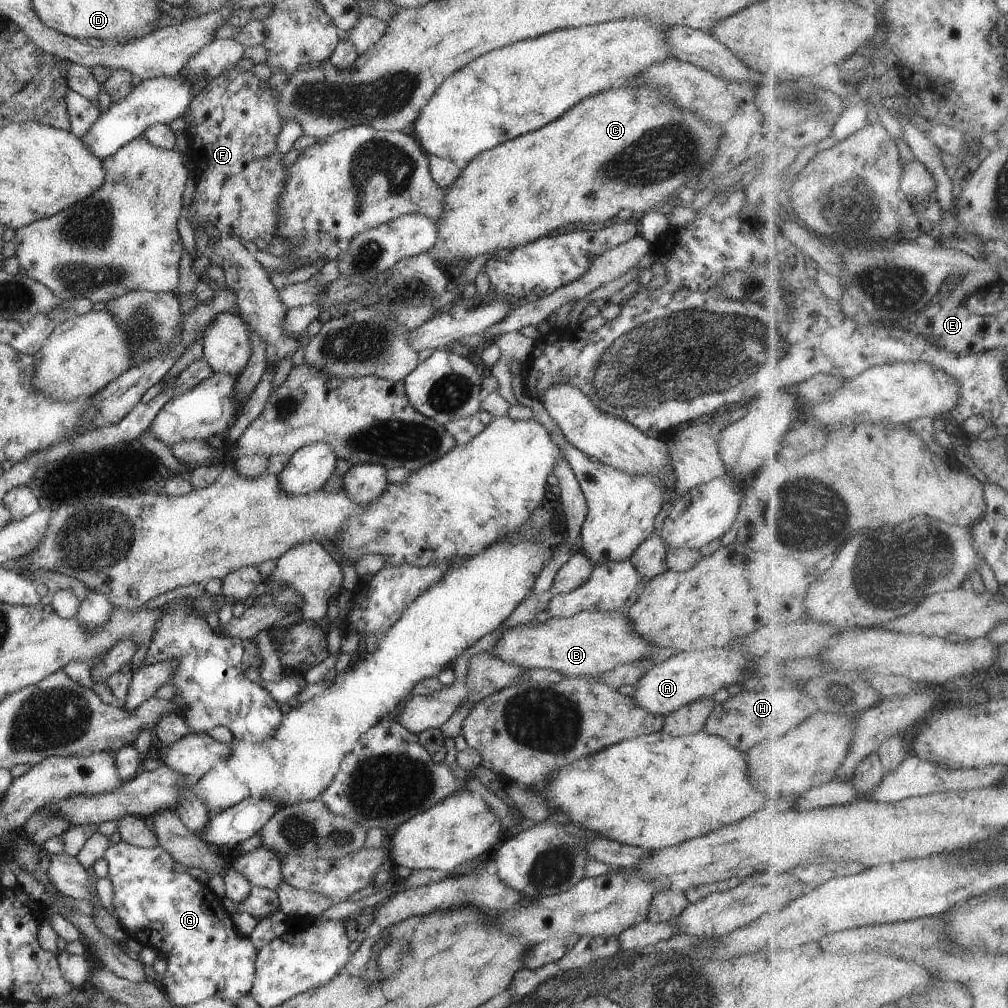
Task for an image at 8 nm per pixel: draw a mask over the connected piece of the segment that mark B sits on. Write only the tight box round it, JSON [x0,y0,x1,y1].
[486,611,656,677]

